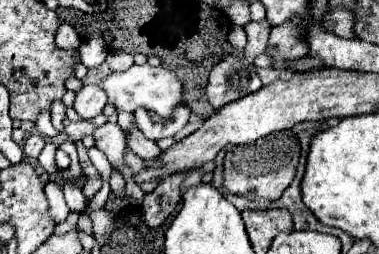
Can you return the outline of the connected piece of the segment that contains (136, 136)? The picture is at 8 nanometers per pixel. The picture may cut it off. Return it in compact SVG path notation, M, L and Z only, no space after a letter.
M132 118L132 126L128 132L128 146L134 154L138 154L142 160L154 160L160 154L160 148L156 142L144 138L144 134L136 128L136 120Z

